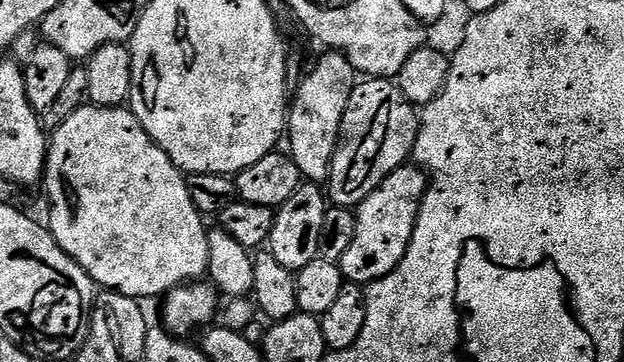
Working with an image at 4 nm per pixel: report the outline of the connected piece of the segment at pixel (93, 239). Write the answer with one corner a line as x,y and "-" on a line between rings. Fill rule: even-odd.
85,105
80,107
62,121
62,125
56,131
51,132
48,145
48,160
44,163
44,178
42,187
48,190
48,199
52,202
52,216
46,219
47,226
52,235
58,241
58,245
75,263
82,265
82,269
91,277
93,283
109,291
117,291
126,297
137,301
152,299
155,295
167,296
181,284
190,284
200,281
208,275
208,248
209,228
204,227
205,216
198,210
192,200
192,194
188,188
188,179
185,172
170,161
170,157
160,148
146,133
146,129
138,121
136,114
127,106
122,107
97,107

